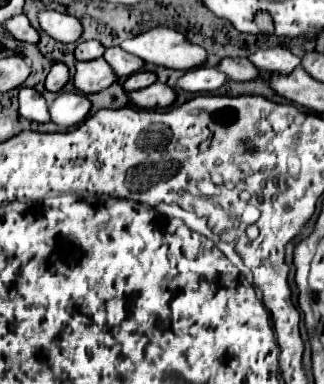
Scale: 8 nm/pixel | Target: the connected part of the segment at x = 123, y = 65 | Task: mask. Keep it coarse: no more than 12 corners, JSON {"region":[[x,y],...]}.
{"region":[[106,48],[104,60],[120,78],[142,70],[142,58],[118,48]]}

